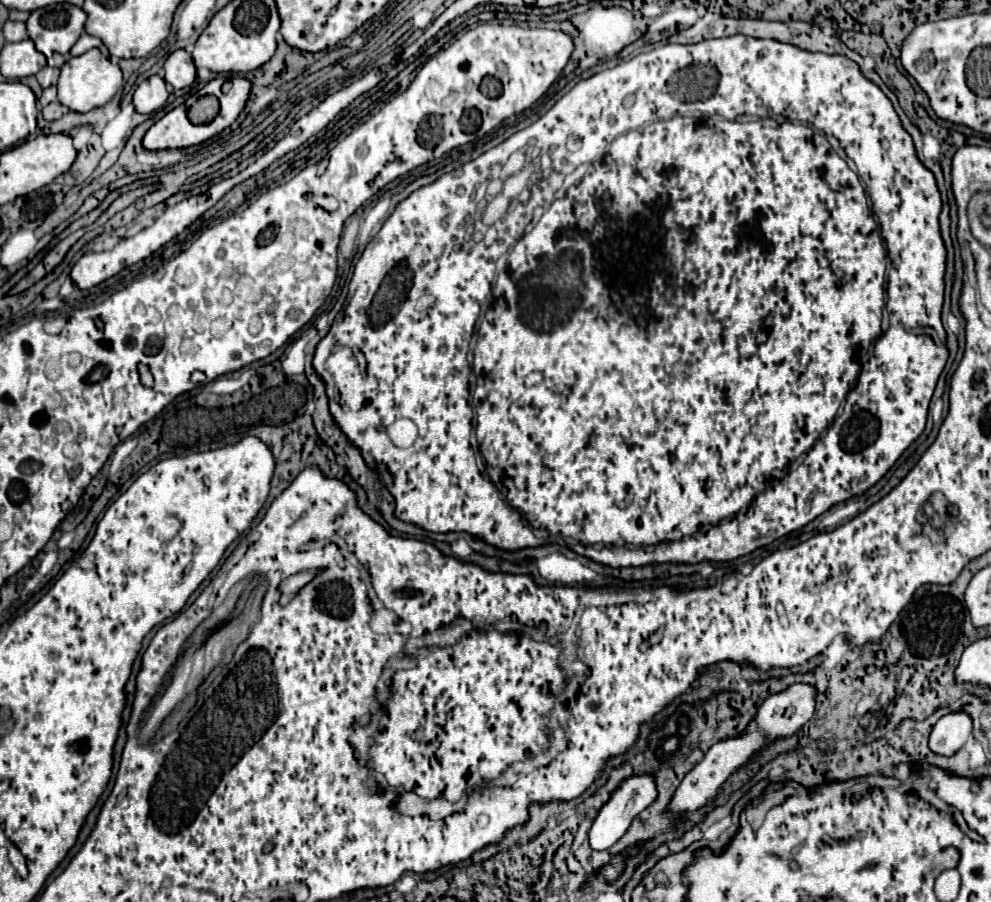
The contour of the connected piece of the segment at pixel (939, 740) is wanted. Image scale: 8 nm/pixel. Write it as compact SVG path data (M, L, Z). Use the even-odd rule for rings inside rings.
M966 713L944 715L930 733L930 751L952 757L956 755L972 735L972 717Z

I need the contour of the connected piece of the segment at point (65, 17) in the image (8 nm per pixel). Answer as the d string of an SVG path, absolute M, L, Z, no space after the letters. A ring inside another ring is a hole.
M60 3L30 13L26 25L28 37L34 41L36 49L46 57L52 57L52 53L68 55L68 51L84 31L84 23L86 13L80 7Z

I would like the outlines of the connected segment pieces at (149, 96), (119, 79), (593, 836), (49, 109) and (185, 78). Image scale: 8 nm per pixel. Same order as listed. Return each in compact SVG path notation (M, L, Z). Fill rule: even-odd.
M152 75L136 87L132 103L138 113L152 113L152 111L158 111L166 103L166 99L168 99L168 91L166 91L164 79L158 75Z
M90 49L80 57L70 57L64 67L60 69L58 79L58 101L66 105L70 111L86 113L96 107L106 105L114 93L117 93L124 85L123 73L118 65L112 65L98 49Z
M642 775L642 777L630 777L626 779L610 797L610 801L600 809L592 829L590 829L590 847L594 851L604 851L604 849L610 849L630 827L630 823L634 821L634 817L644 811L650 803L654 803L656 799L656 785L654 785L654 779L650 775Z
M54 101L54 103L50 103L50 105L46 105L44 109L42 109L42 115L44 115L44 119L46 121L56 121L56 119L60 119L62 115L64 115L64 107L58 103L58 101Z
M178 49L174 51L166 63L164 63L164 79L166 83L170 83L174 89L184 89L188 85L194 83L196 79L196 67L194 67L194 61L190 57L190 53L186 53L184 49Z

